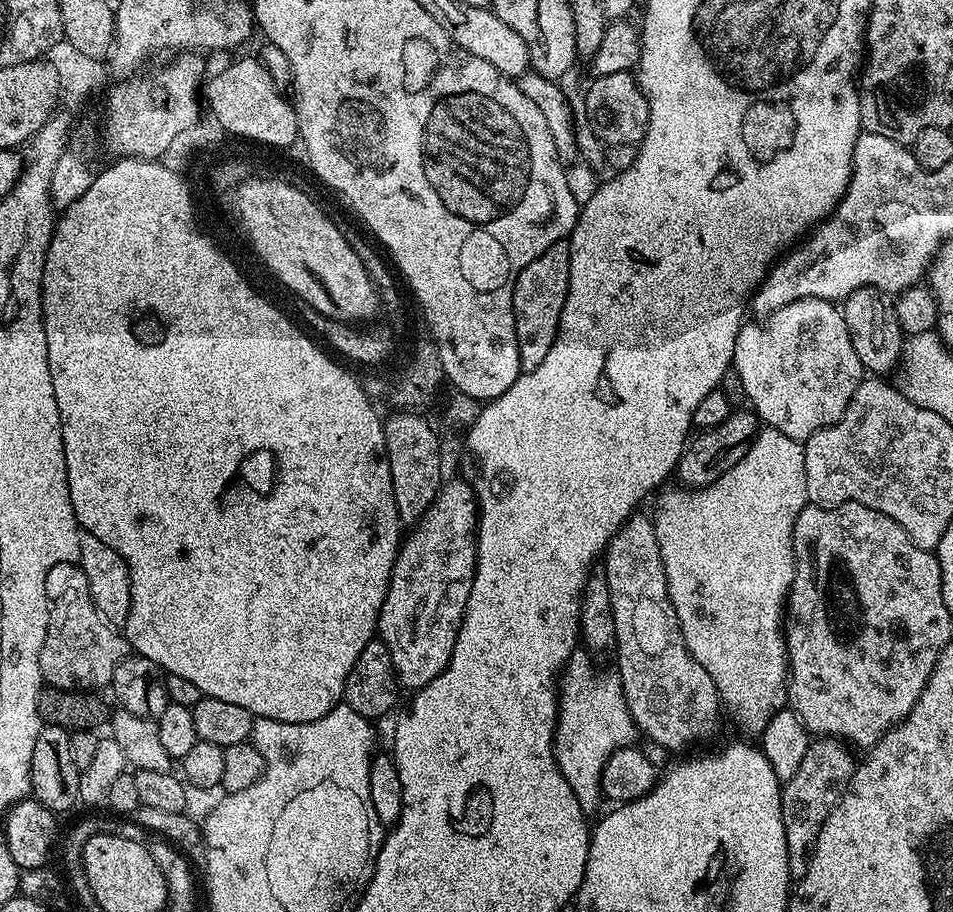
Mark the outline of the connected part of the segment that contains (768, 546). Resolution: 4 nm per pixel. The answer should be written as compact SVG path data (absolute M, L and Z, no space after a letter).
M767 426L759 429L758 435L748 445L748 452L736 463L722 478L718 478L710 486L689 490L687 487L672 488L669 492L661 491L660 505L654 513L654 523L658 542L661 546L662 566L665 568L665 576L668 579L668 594L674 610L677 611L678 622L681 624L681 632L685 638L685 644L690 654L699 656L702 661L702 670L714 678L714 686L718 690L721 701L726 702L732 708L736 708L736 720L744 732L749 732L752 738L759 737L774 718L777 711L788 704L788 682L790 673L788 670L788 645L786 632L782 625L786 620L786 605L788 595L792 590L794 574L796 573L796 555L794 554L794 522L800 511L808 504L806 494L806 458L804 457L804 445L794 438L786 438L778 430Z

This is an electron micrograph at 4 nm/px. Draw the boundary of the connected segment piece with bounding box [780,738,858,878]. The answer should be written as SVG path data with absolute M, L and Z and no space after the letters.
M816 738L806 750L802 764L794 773L794 778L783 785L780 801L782 802L782 826L786 830L786 858L788 871L799 878L806 874L812 861L814 846L826 818L842 798L845 788L852 781L858 763L852 757L853 749L839 738Z

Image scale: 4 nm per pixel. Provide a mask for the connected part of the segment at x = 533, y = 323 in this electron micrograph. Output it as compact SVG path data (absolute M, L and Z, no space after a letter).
M559 240L519 272L512 291L515 336L523 373L537 369L550 352L560 325L562 306L569 288L570 242Z

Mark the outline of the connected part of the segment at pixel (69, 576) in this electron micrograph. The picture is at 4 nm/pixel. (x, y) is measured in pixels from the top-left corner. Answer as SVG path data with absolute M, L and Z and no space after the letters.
M78 563L56 564L50 569L48 599L48 629L40 651L41 681L54 688L69 688L79 692L107 689L118 662L129 655L130 645L96 609L86 574Z

